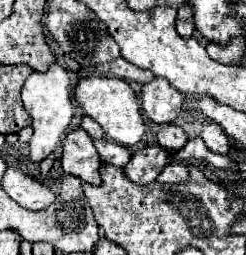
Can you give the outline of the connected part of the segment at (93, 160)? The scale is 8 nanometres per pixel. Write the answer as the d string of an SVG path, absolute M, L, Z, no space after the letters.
M82 127L68 131L62 141L62 169L64 173L76 175L86 183L100 183L100 157L92 143L92 137Z

